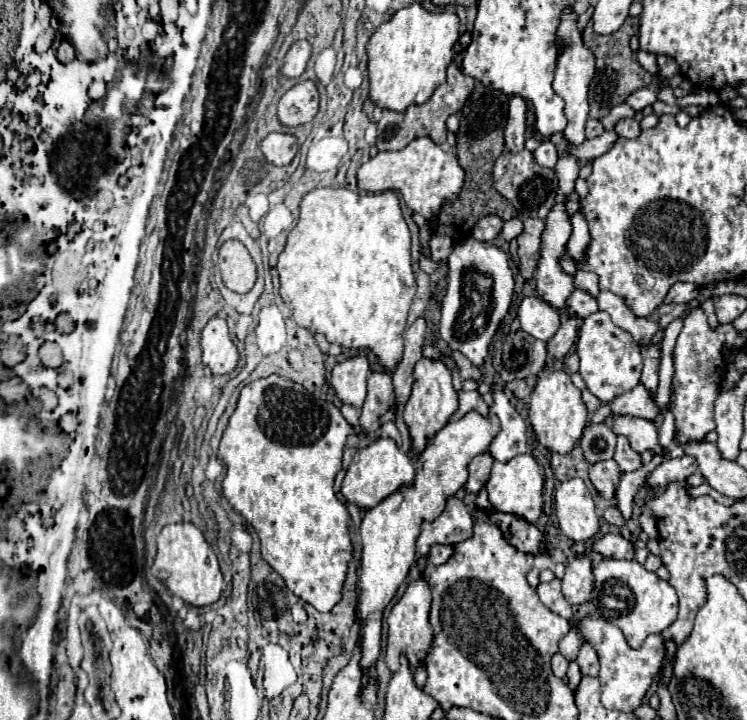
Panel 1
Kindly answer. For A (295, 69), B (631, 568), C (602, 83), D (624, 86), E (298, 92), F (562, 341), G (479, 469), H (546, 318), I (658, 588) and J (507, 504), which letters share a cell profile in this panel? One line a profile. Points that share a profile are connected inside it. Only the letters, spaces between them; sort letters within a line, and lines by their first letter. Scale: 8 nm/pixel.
A
B I
C D
E
F
G
H
J

